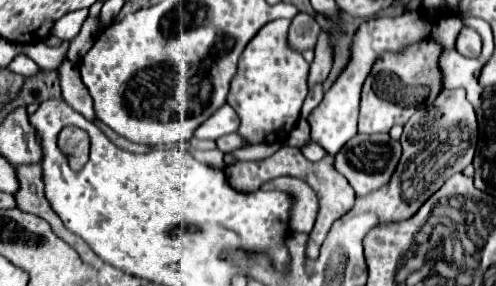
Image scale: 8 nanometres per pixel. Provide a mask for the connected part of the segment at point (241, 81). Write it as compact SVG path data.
M277 19L260 28L242 52L236 76L232 78L232 90L226 102L236 110L240 118L236 134L240 134L248 146L282 144L300 118L300 108L308 94L310 64L300 52L288 46L288 28L288 19Z

